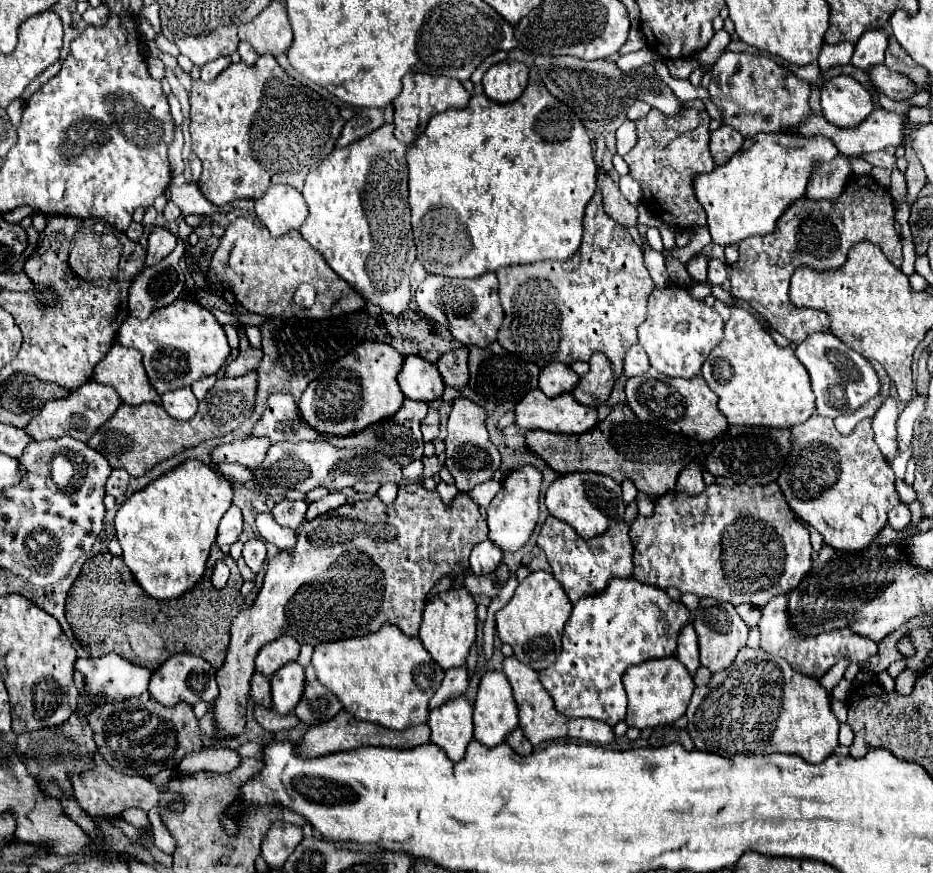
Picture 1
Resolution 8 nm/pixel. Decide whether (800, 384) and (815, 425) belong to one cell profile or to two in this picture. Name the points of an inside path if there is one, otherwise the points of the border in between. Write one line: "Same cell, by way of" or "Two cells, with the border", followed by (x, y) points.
Two cells, with the border (790, 429), (796, 424), (803, 424), (816, 412)

